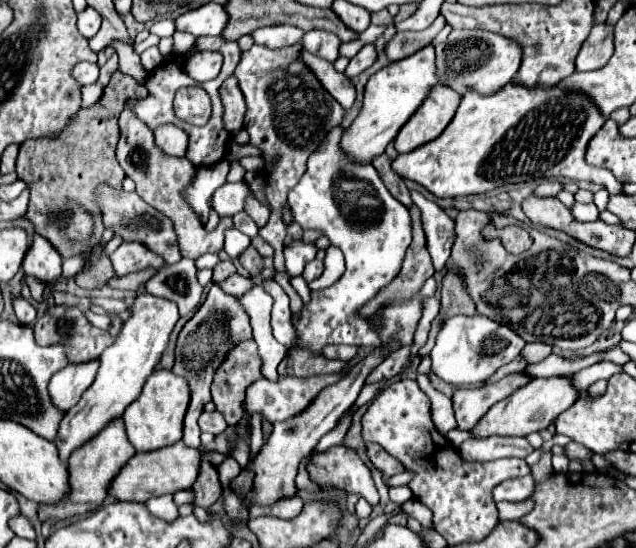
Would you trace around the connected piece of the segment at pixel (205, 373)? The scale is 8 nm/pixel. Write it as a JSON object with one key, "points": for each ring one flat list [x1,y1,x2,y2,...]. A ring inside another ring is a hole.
{"points":[[213,284,205,302,199,306,199,310,193,314,193,318,183,326,183,330,179,332,177,338,177,348,175,348,175,366,173,372,175,374,183,374,191,386,191,402,189,402,189,410,185,416,185,428,183,428,183,442,199,448,199,416,203,412,203,406,211,400,211,392,209,386,213,382,213,374,219,368,221,360,225,360,225,356,237,346,241,344,241,340,249,340,253,338,251,332,251,324,249,324,249,314,245,312,245,308,239,304,239,300,235,296,229,296,225,292,221,292,219,284],[185,362,193,362,191,366,187,366]]}

